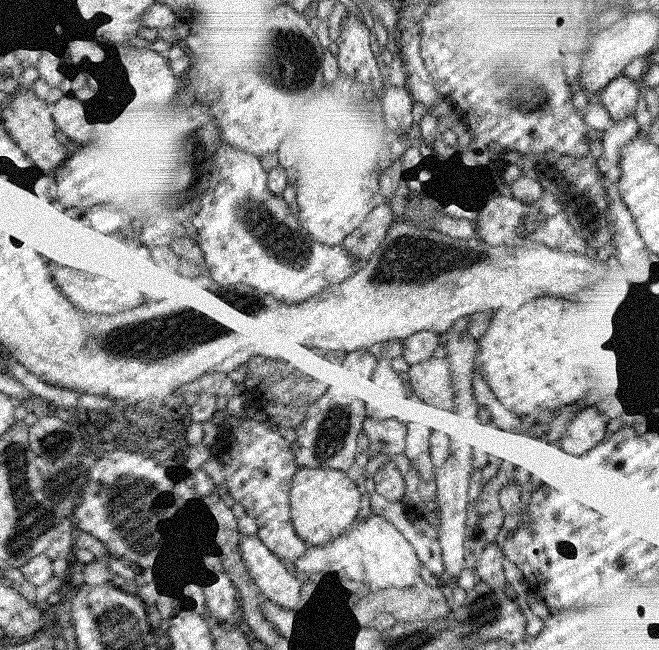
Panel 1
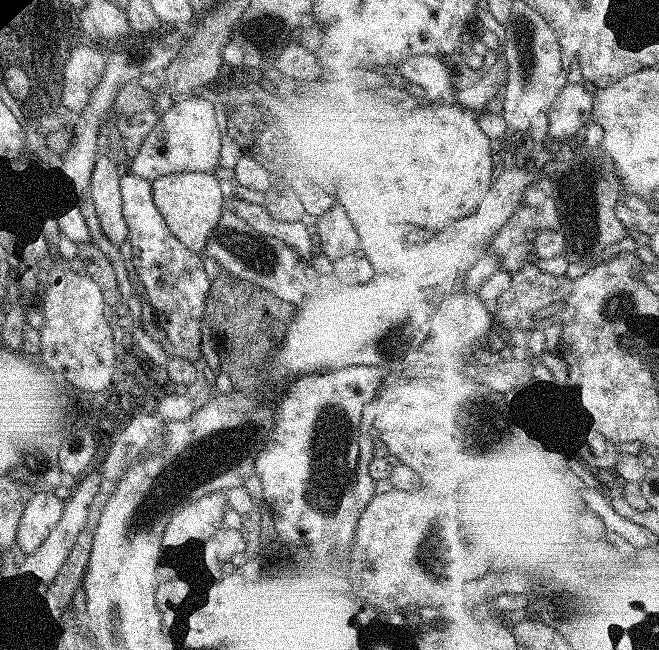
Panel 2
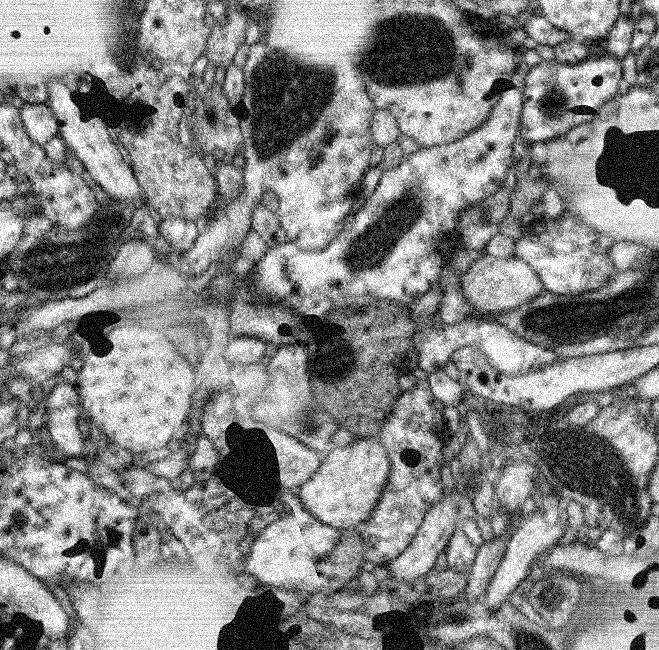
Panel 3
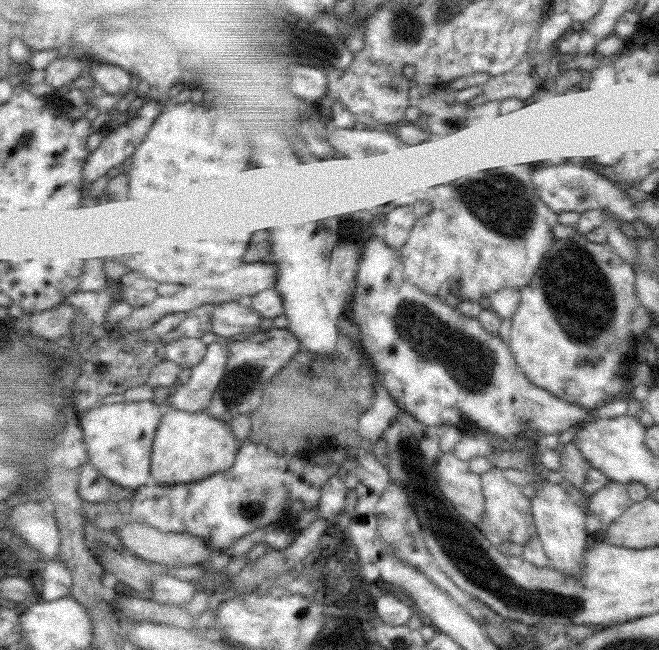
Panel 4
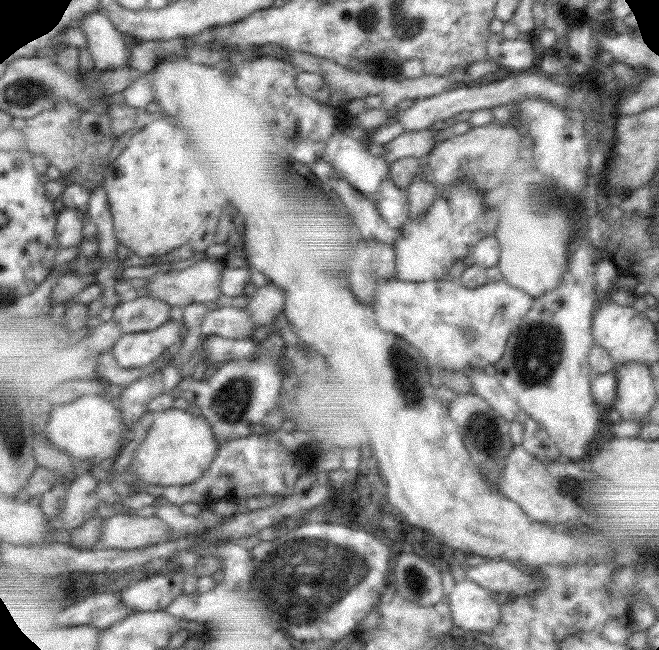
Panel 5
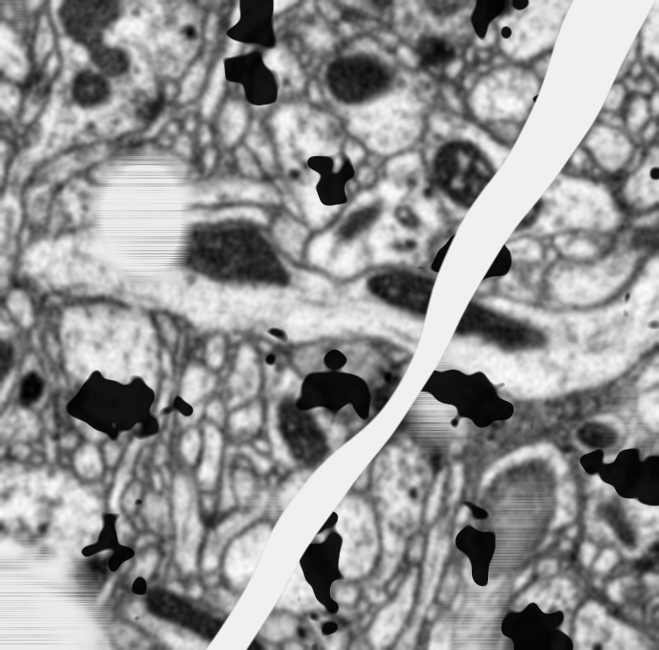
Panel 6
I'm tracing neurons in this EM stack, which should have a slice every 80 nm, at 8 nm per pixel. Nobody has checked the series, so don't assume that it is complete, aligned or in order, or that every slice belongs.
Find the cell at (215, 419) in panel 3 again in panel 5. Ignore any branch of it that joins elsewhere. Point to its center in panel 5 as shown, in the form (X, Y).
(139, 349)

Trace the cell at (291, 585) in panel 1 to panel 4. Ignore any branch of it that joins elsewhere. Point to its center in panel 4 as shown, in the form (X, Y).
(152, 546)

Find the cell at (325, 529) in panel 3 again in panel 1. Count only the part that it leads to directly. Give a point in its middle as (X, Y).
(374, 553)

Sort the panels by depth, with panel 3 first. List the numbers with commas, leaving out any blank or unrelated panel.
3, 4, 2, 1, 6, 5

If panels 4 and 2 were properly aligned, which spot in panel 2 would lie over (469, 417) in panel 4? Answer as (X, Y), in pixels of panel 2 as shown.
(279, 505)

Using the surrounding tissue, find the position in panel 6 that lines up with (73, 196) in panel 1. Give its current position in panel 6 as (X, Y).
(622, 229)

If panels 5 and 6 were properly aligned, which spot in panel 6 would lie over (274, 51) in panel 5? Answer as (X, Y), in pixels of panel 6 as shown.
(53, 170)

